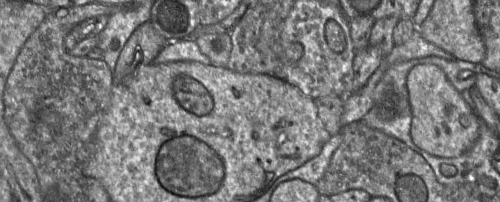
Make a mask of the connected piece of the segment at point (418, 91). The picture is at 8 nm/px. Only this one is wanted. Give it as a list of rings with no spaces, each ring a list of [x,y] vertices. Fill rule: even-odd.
[[[415,65],[407,75],[412,111],[411,138],[423,151],[441,158],[453,158],[472,148],[479,136],[478,117],[436,65]]]

